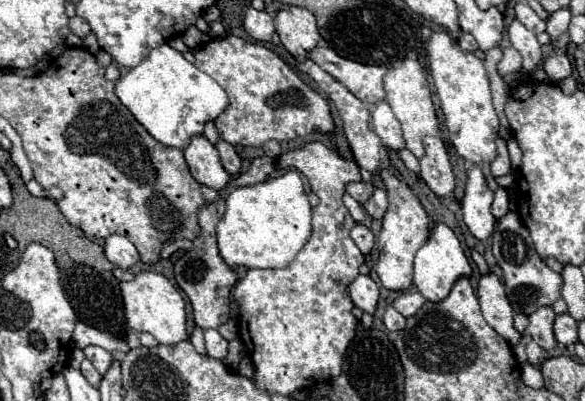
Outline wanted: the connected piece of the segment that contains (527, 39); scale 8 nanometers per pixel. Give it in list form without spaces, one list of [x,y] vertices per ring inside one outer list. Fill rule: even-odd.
[[[517,19],[511,23],[509,27],[509,39],[511,39],[511,45],[521,53],[523,57],[523,67],[521,67],[521,73],[531,77],[541,61],[543,61],[543,53],[541,53],[541,47],[539,47],[539,41],[535,37],[533,31],[525,29]]]

